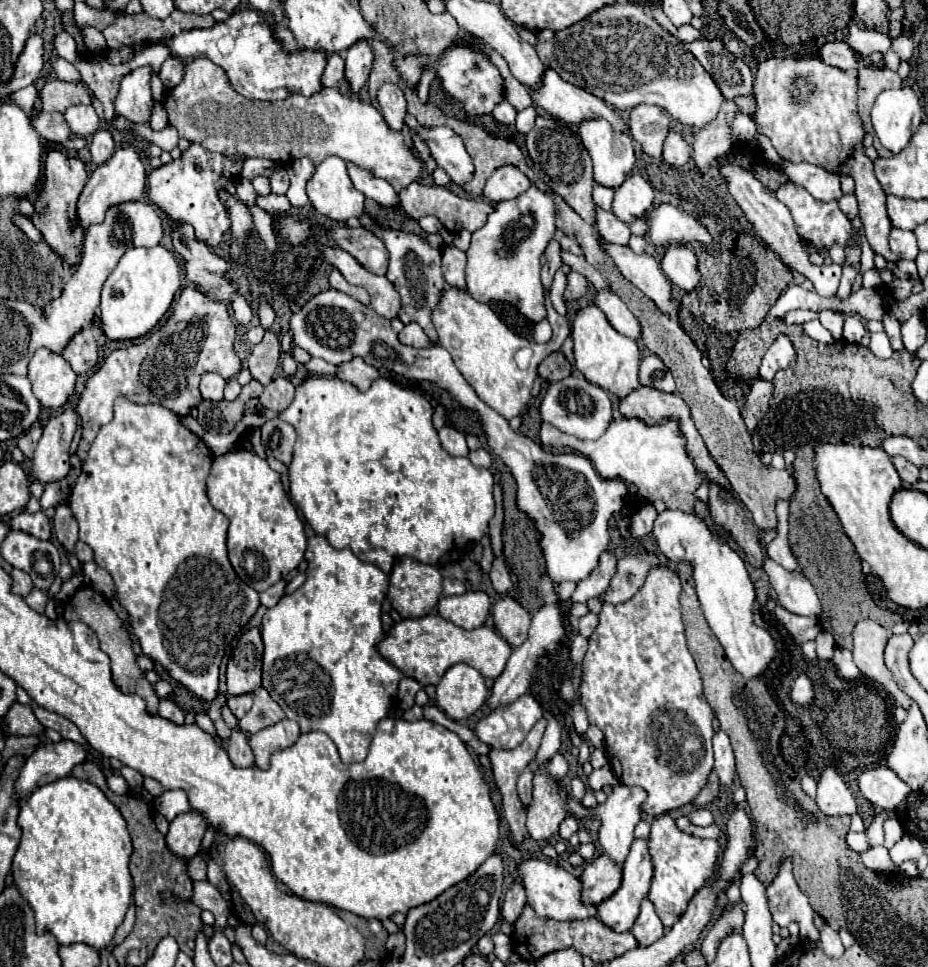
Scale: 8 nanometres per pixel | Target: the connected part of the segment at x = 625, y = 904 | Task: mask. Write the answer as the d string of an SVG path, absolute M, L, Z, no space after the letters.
M634 840L630 854L624 862L624 870L622 870L622 886L598 906L598 914L600 920L610 926L616 932L626 932L634 926L634 920L638 918L640 912L640 902L648 896L648 888L652 882L652 874L654 874L654 866L652 866L652 858L648 852L648 840Z

